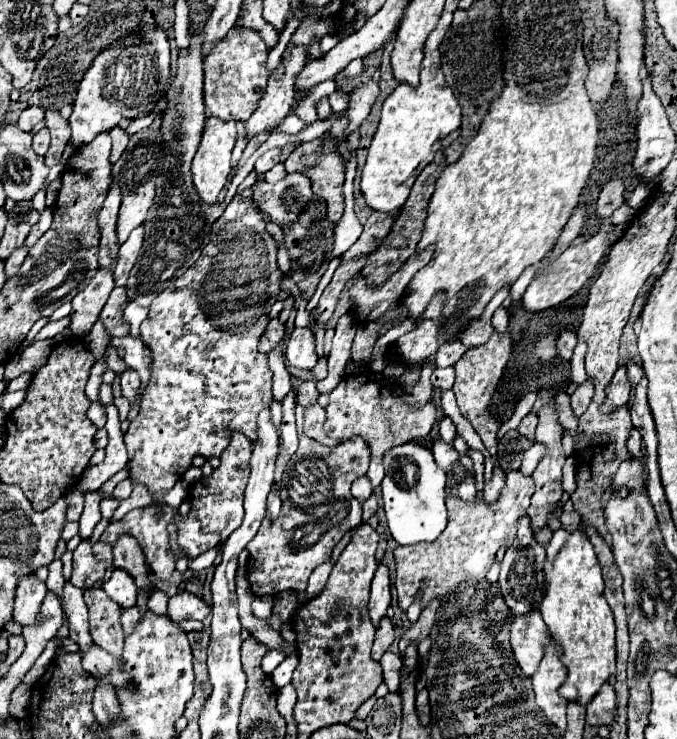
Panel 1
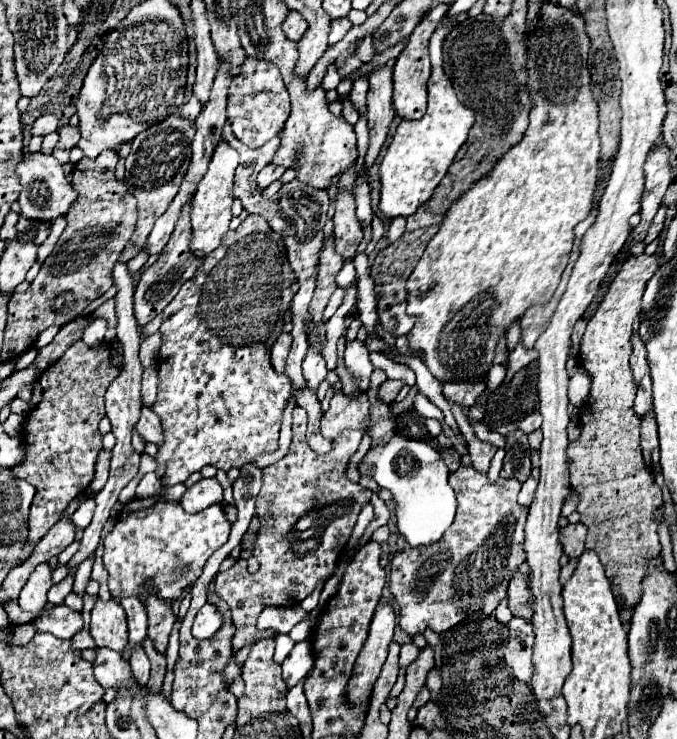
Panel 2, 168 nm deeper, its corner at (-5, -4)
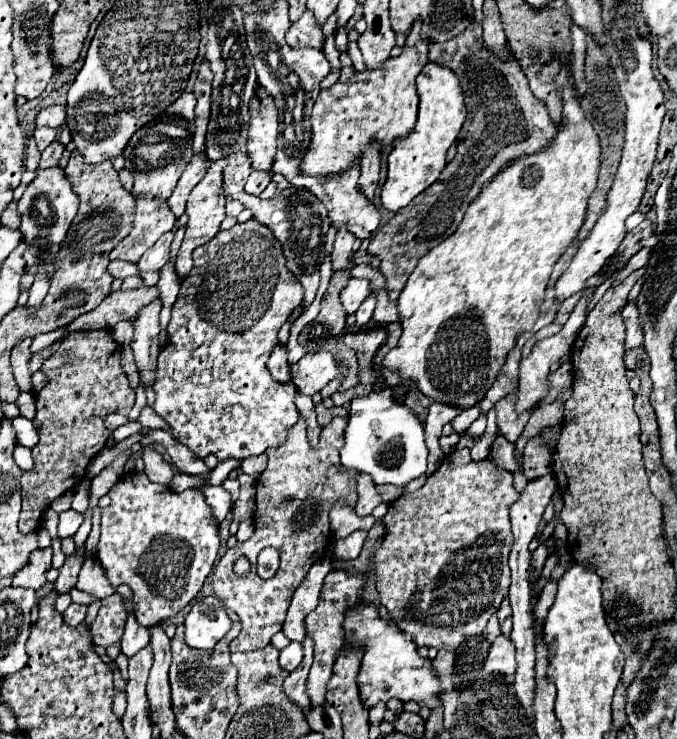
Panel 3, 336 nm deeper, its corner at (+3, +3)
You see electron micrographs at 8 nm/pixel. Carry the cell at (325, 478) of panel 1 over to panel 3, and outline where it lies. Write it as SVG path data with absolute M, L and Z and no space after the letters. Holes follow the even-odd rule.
M299 413L299 421L293 425L293 429L289 429L287 441L281 447L267 449L267 457L269 457L267 467L255 481L255 489L257 489L257 509L255 509L255 515L253 515L255 531L247 541L237 543L233 549L229 549L221 557L221 561L217 563L217 567L215 567L213 575L211 575L215 595L225 603L227 609L235 611L239 615L241 623L243 623L241 633L229 645L231 653L265 647L271 641L271 635L281 631L281 625L283 625L283 619L285 619L285 613L287 613L287 607L291 603L291 597L293 597L295 589L303 583L309 567L325 557L329 541L333 539L333 533L331 533L331 527L329 527L329 511L331 511L331 507L337 505L337 503L345 503L349 507L355 507L355 501L357 501L355 471L343 469L341 463L339 463L339 449L343 447L345 427L347 427L347 419L333 417L331 423L327 427L323 427L323 435L321 435L321 441L317 443L317 447L311 447L307 437L305 437L305 419ZM265 547L273 547L281 555L279 571L271 579L261 579L257 575L257 555ZM241 555L245 555L251 561L251 571L245 577L237 577L233 573L233 563Z

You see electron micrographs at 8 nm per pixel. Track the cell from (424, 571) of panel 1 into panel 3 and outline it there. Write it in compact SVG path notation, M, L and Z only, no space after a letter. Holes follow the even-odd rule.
M465 447L451 451L439 469L425 479L421 489L403 493L389 505L383 517L387 533L373 557L377 591L391 621L407 633L417 647L445 647L455 651L465 637L485 631L487 619L509 593L507 557L513 545L509 505L517 495L509 471L497 469L489 459L475 463ZM441 567L457 567L457 573L441 573Z

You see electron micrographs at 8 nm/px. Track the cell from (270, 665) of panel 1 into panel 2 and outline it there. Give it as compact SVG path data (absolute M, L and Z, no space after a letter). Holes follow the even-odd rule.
M279 634L277 638L275 638L275 642L277 642L277 648L275 648L275 660L281 664L287 656L289 656L289 652L293 650L293 646L295 646L295 642L287 636L287 634Z

